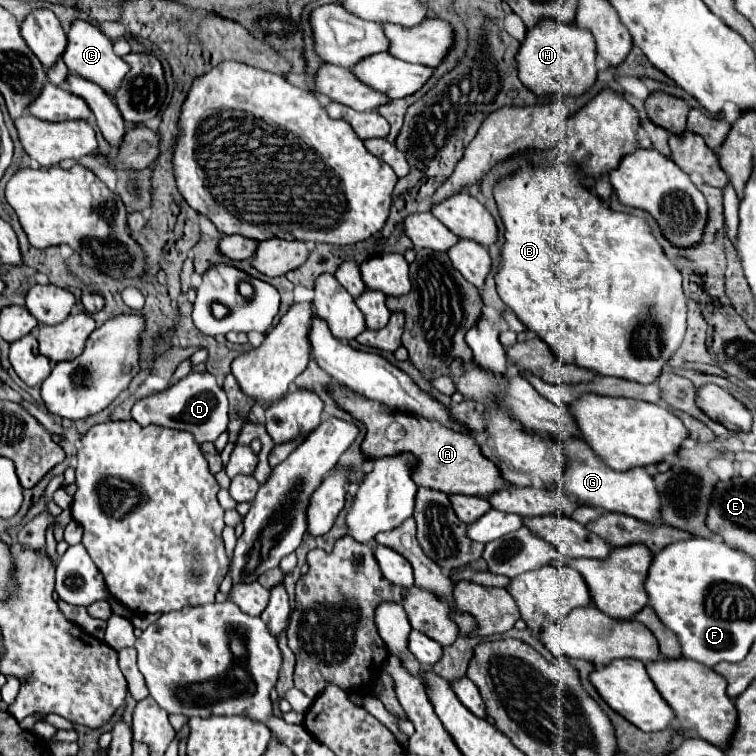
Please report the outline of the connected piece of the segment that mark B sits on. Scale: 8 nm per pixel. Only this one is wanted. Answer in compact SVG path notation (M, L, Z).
M557 160L548 166L537 166L526 164L518 168L516 172L502 176L494 184L494 200L498 206L500 220L504 224L504 244L500 248L500 268L494 276L496 280L496 290L502 298L502 302L520 318L520 322L536 332L560 358L562 364L576 364L584 366L588 370L596 370L602 376L618 376L618 378L628 378L636 380L640 384L650 384L658 378L662 366L670 360L670 356L680 348L686 332L686 298L682 292L682 274L674 266L674 262L666 256L664 248L658 244L654 238L648 222L644 218L626 214L626 212L616 212L612 210L598 194L592 194L582 182L578 169L574 165L561 164Z

